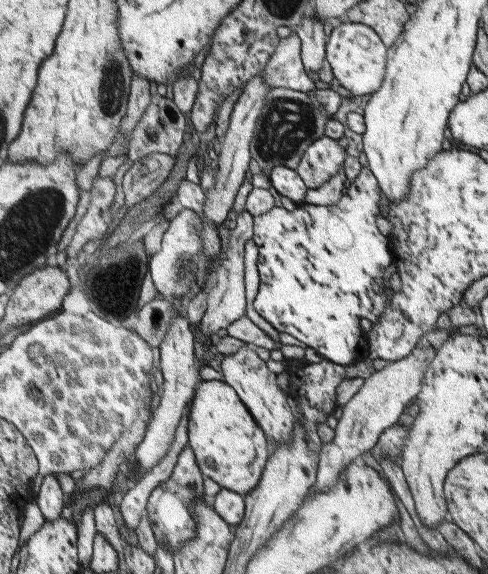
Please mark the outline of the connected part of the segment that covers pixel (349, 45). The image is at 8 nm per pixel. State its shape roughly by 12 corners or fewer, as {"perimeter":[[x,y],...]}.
{"perimeter":[[345,20],[326,43],[334,78],[353,96],[381,88],[388,46]]}

